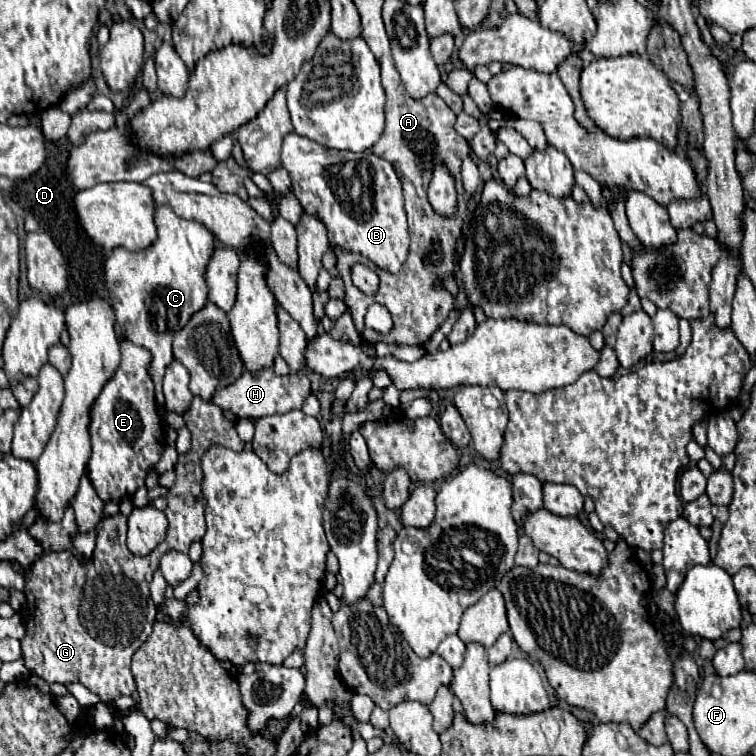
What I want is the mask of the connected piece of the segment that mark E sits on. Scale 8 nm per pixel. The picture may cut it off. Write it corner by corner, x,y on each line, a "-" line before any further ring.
122,339
122,363
114,377
104,385
100,397
92,405
90,413
90,435
92,435
92,457
88,461
88,477
94,483
102,501
120,501
136,493
148,471
162,457
164,429
154,403
154,381
148,373
152,355
148,349
132,345

